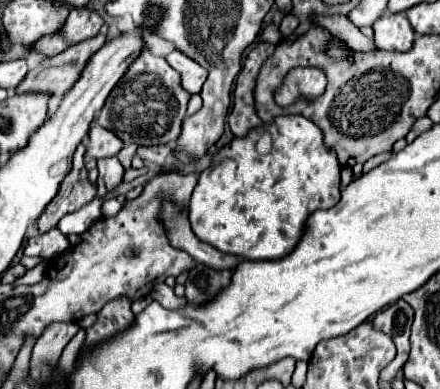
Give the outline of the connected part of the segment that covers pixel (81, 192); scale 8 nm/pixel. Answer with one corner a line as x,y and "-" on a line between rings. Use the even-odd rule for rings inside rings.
80,145
74,153
74,165
72,171
66,175
66,181
62,181
60,195
54,197
54,201
46,207
46,211
38,219
38,231
46,233
56,227
56,223
66,215
74,213
86,203
90,203
96,197
96,187
88,179
88,171
84,167
84,145

